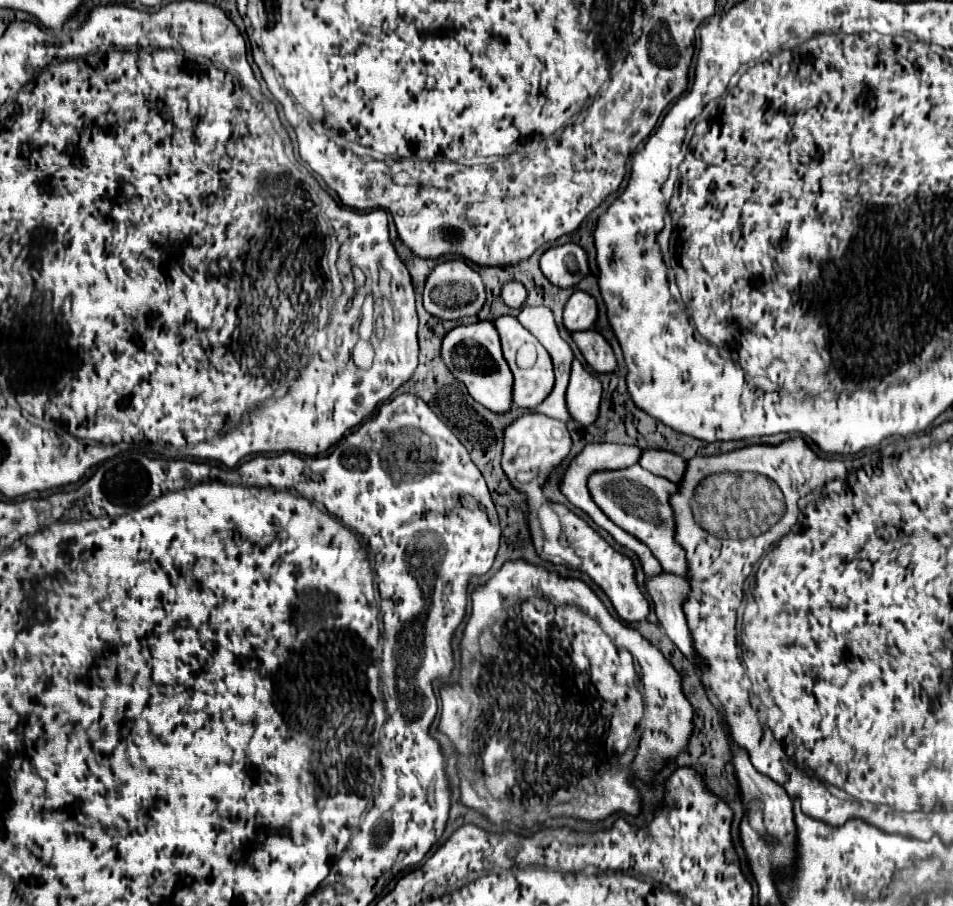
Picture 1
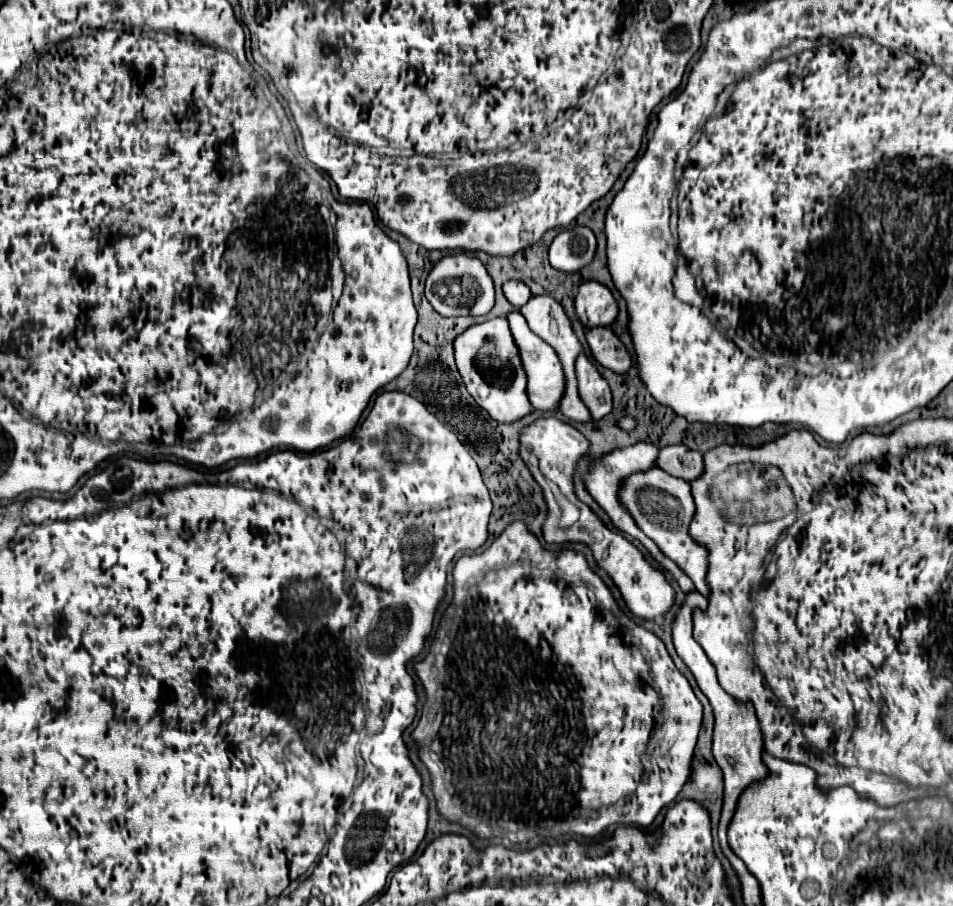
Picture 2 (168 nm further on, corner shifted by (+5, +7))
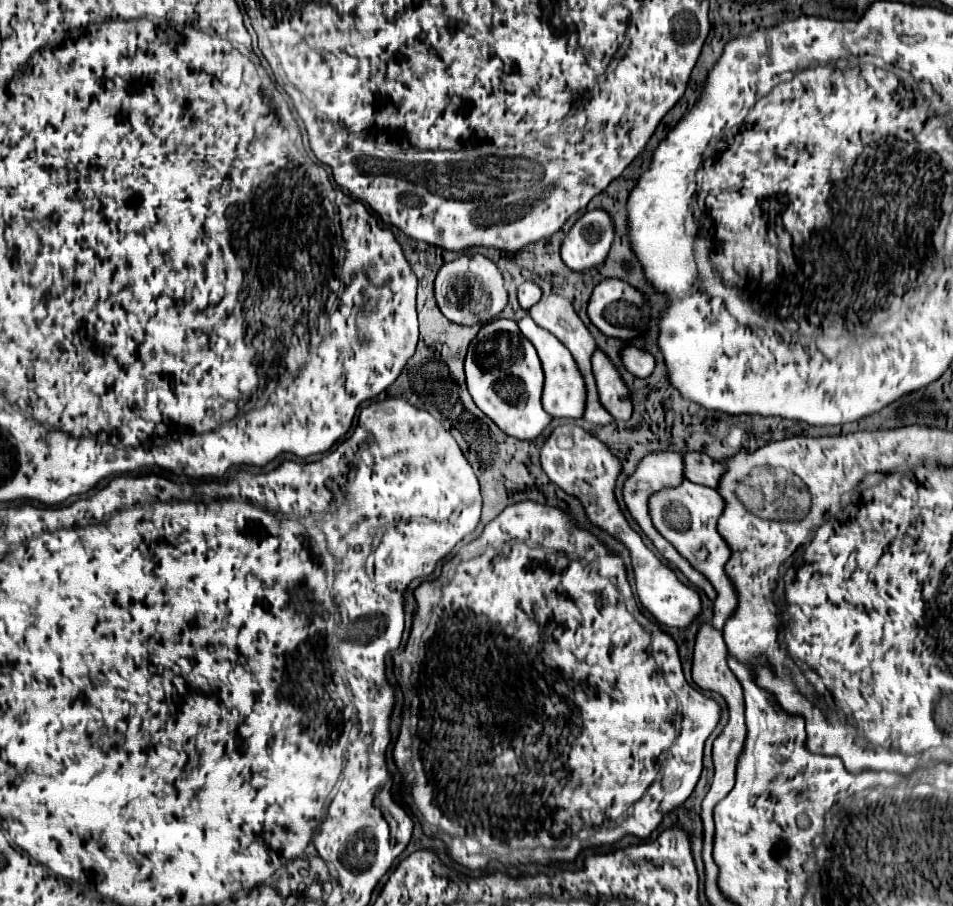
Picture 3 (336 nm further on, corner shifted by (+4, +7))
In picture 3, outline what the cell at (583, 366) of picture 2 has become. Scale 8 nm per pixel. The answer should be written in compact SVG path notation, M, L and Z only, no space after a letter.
M599 349L591 357L591 365L593 365L593 375L595 375L595 383L597 383L597 393L599 393L601 405L615 419L629 421L631 409L633 409L631 407L631 399L629 399L629 389L621 381L617 369L611 365L607 355L601 353Z

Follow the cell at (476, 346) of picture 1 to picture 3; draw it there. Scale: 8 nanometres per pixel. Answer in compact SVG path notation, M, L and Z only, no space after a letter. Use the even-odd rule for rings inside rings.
M495 319L491 323L485 323L477 337L471 341L467 357L465 357L465 375L467 375L467 389L475 401L475 405L507 435L517 439L535 439L551 421L551 415L547 415L541 407L541 389L543 389L543 369L539 365L539 357L533 349L533 345L519 333L519 327L511 319ZM511 383L517 387L517 401L511 397L513 391L505 391L505 385Z

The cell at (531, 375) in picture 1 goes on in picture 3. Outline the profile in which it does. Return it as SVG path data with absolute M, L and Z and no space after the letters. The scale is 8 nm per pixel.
M523 317L521 321L517 321L521 333L533 343L541 365L543 365L543 373L545 373L545 385L543 385L543 409L551 415L551 417L567 417L567 419L579 419L583 415L583 405L585 405L585 385L583 385L583 377L577 369L577 363L573 361L571 353L567 347L561 345L561 341L557 337L553 337L549 331L537 327L533 323L531 317Z

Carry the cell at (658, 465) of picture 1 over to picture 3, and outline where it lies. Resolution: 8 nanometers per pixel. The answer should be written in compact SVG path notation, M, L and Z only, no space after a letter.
M699 451L683 453L683 475L693 483L717 487L717 481L723 475L723 471L725 471L723 465L711 459L707 453L699 453Z

